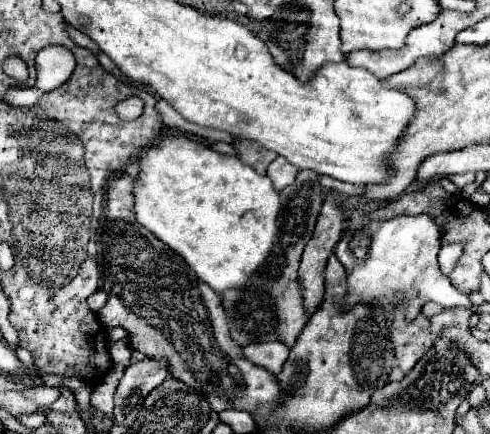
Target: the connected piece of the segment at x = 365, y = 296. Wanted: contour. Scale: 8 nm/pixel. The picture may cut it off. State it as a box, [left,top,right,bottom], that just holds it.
[336,210,474,318]

